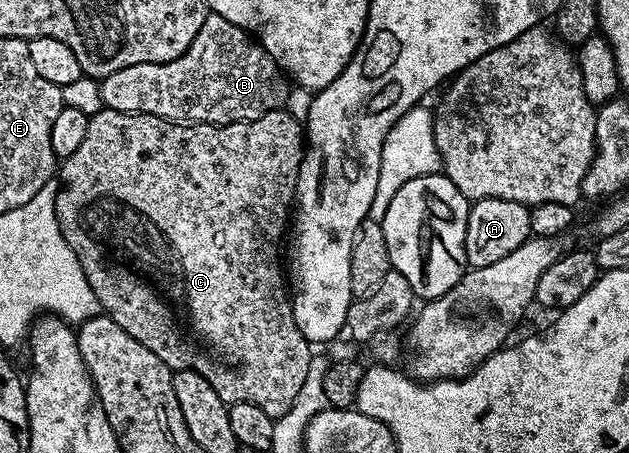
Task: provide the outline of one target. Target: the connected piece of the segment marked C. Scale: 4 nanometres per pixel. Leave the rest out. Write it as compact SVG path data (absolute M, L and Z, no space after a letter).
M103 109L90 116L88 133L80 149L72 157L61 160L57 172L58 192L55 211L60 231L73 253L83 266L88 285L96 293L98 306L110 319L131 335L140 345L152 349L160 361L171 372L195 371L220 393L227 405L232 403L251 403L260 405L264 413L274 420L288 413L292 403L303 388L307 376L312 344L300 333L294 316L288 279L284 274L284 259L278 256L278 246L282 243L282 234L288 231L292 219L292 208L298 193L298 174L304 154L304 127L299 120L293 119L285 109L269 111L245 123L187 123L173 119L161 119L155 115L133 115L127 111Z

